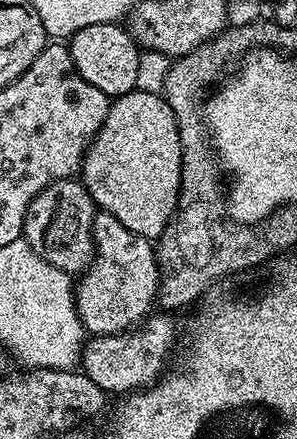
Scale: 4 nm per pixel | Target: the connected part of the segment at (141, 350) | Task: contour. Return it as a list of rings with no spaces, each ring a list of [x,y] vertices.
[[[150,314],[140,329],[133,329],[120,335],[95,335],[84,340],[79,363],[83,373],[91,377],[91,381],[95,381],[95,385],[99,385],[101,391],[110,396],[121,395],[124,391],[136,393],[162,378],[166,370],[165,358],[173,347],[177,327],[173,324],[172,314],[157,314]]]

